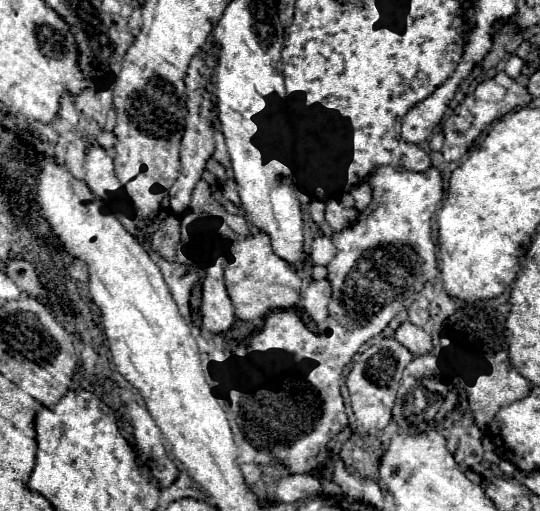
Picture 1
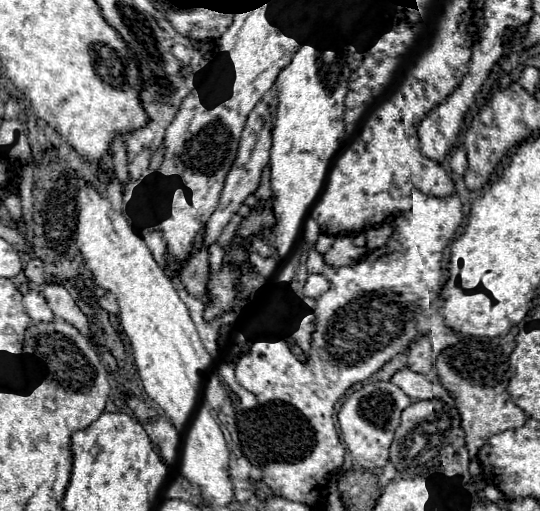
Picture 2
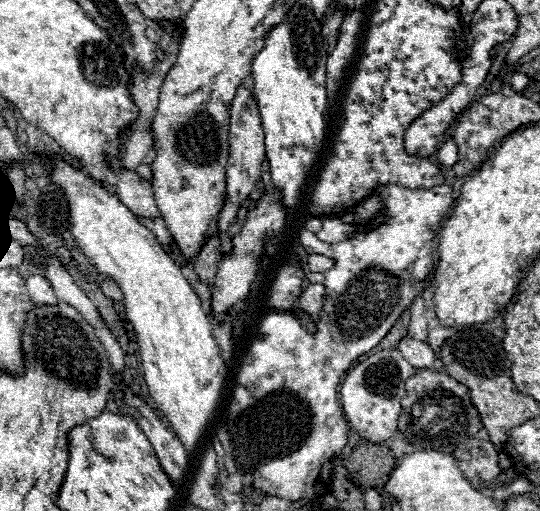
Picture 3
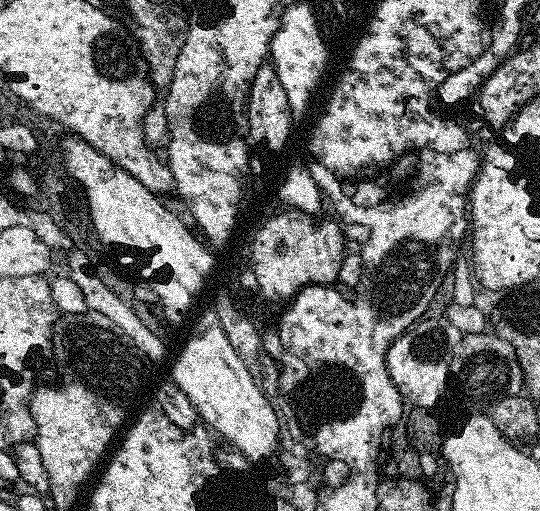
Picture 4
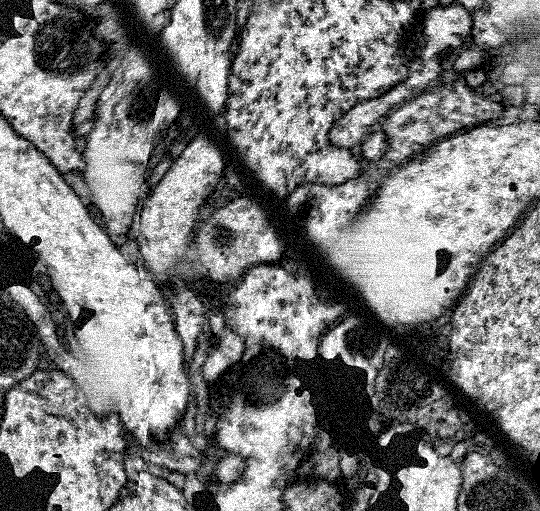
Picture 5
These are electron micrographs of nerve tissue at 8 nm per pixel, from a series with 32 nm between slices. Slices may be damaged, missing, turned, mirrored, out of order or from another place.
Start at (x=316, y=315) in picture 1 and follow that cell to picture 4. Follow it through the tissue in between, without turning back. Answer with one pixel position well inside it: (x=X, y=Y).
(x=352, y=266)

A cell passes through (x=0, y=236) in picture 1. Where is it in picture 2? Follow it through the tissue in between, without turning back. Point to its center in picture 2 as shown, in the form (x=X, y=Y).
(x=35, y=270)

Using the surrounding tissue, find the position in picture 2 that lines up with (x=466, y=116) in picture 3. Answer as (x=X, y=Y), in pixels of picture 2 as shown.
(x=476, y=115)

